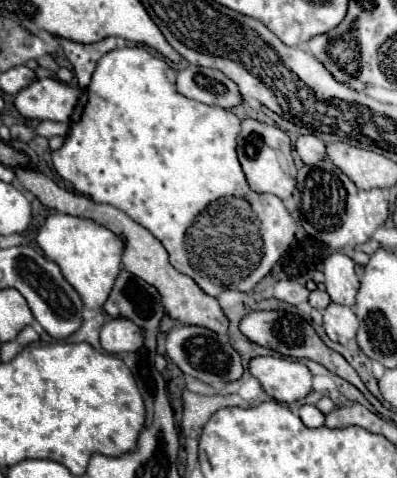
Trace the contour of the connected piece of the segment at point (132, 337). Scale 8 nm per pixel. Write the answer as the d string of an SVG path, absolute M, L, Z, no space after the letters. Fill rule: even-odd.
M111 319L101 329L101 347L107 353L129 353L143 345L139 327L127 319Z

